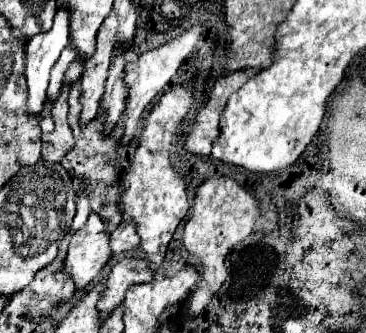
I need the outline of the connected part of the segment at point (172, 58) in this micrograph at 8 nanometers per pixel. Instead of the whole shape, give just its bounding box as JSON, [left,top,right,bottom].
[120,24,202,146]

